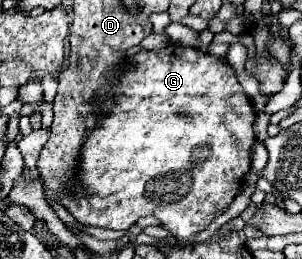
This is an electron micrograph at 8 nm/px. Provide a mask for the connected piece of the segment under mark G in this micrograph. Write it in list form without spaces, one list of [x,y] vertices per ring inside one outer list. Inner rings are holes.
[[[167,44],[165,48],[161,50],[141,50],[137,56],[133,58],[127,58],[123,62],[123,68],[125,72],[119,76],[119,84],[117,86],[107,86],[107,88],[101,88],[97,92],[97,102],[101,104],[99,112],[107,114],[107,118],[103,120],[103,124],[99,124],[89,136],[87,140],[83,142],[83,148],[81,148],[81,164],[79,164],[79,184],[81,188],[89,194],[89,198],[73,198],[73,194],[63,194],[59,196],[61,198],[61,204],[73,214],[73,218],[77,222],[81,222],[83,226],[99,226],[99,228],[111,228],[111,230],[127,230],[129,226],[133,226],[141,216],[155,216],[161,226],[177,240],[191,240],[195,234],[203,232],[217,216],[221,216],[229,204],[233,202],[233,198],[241,192],[243,188],[243,178],[245,174],[249,172],[251,168],[251,150],[253,150],[253,144],[257,142],[255,138],[255,130],[253,130],[253,124],[255,124],[255,108],[251,104],[251,100],[247,100],[247,94],[243,92],[239,80],[237,80],[237,74],[235,70],[227,64],[225,58],[217,58],[217,56],[211,56],[211,54],[201,54],[197,48],[187,48],[187,46],[181,46],[181,44]],[[133,60],[135,62],[135,70],[129,70],[127,68],[127,62]]]

